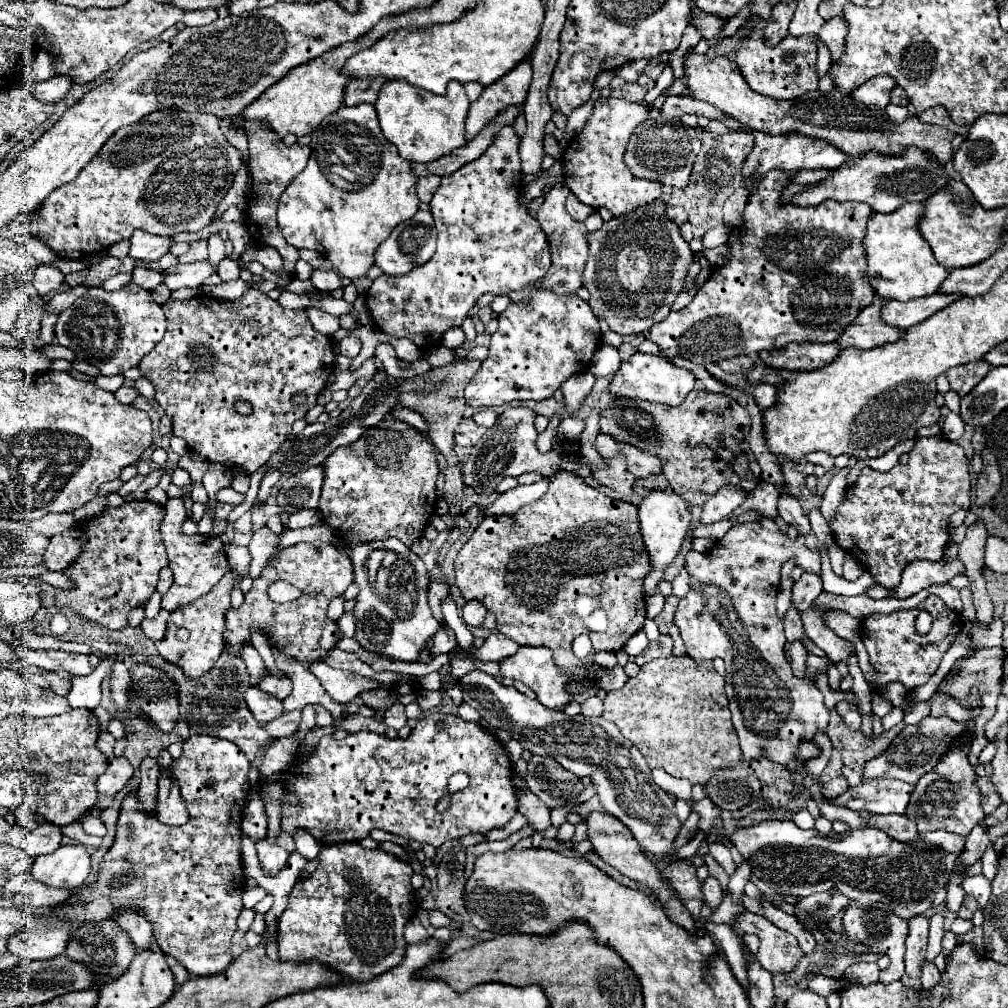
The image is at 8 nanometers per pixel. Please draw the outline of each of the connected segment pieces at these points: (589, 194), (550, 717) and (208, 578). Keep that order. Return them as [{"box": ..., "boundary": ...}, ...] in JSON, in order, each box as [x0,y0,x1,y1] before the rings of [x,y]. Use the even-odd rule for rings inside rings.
[{"box":[564,98,662,216],"boundary":[[[598,98],[592,118],[586,122],[582,134],[578,134],[564,152],[564,180],[576,198],[592,208],[608,208],[614,216],[624,216],[636,206],[644,206],[662,194],[662,184],[636,178],[624,164],[626,136],[648,118],[644,104],[626,102],[622,98]]]},{"box":[458,670,682,864],"boundary":[[[480,670],[464,674],[458,684],[466,694],[464,702],[476,708],[490,726],[510,730],[512,736],[522,742],[522,748],[532,754],[556,758],[576,776],[592,776],[604,810],[632,830],[634,838],[648,854],[652,854],[654,862],[660,864],[672,856],[674,840],[682,828],[674,800],[652,782],[644,756],[620,734],[616,724],[604,718],[586,718],[582,714],[568,716],[566,712],[546,708],[538,700],[518,692],[514,686],[504,686],[496,682],[494,676]]]},{"box":[160,498,230,612],"boundary":[[[182,498],[168,500],[164,510],[166,510],[166,516],[160,524],[160,534],[162,534],[162,542],[168,550],[168,560],[170,560],[168,566],[174,572],[174,582],[172,582],[170,590],[162,596],[162,608],[174,612],[174,608],[184,608],[186,604],[192,604],[196,598],[210,592],[210,588],[230,570],[230,566],[226,560],[224,544],[216,536],[202,536],[202,534],[186,536],[186,534],[182,534],[180,528],[182,528],[182,522],[186,520],[186,510],[184,510]]]}]

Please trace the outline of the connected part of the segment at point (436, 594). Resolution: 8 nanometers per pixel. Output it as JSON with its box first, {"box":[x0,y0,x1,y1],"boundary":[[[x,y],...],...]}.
{"box":[428,582,450,622],"boundary":[[[432,582],[432,584],[428,586],[428,602],[430,602],[432,614],[434,614],[440,622],[444,622],[444,616],[442,616],[442,612],[440,612],[440,600],[442,600],[448,592],[450,592],[448,582]]]}

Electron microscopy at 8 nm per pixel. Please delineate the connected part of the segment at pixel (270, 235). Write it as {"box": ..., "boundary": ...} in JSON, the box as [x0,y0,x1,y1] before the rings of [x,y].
{"box":[240,124,310,292],"boundary":[[[260,124],[250,126],[248,128],[248,148],[250,148],[250,160],[248,160],[248,170],[254,182],[254,194],[248,200],[248,228],[252,232],[252,238],[256,238],[262,246],[270,246],[276,248],[284,260],[284,268],[282,272],[268,272],[260,262],[240,263],[240,267],[246,267],[252,274],[264,278],[264,280],[272,280],[278,284],[278,288],[284,292],[286,286],[290,284],[292,276],[294,276],[294,264],[298,260],[298,248],[288,246],[288,242],[284,240],[284,236],[278,230],[278,222],[276,222],[276,206],[278,206],[278,198],[280,194],[286,190],[286,186],[306,168],[306,162],[310,158],[310,148],[308,146],[284,146],[282,142],[274,142],[270,136],[264,136],[264,132],[270,132],[268,128],[262,128]]]}

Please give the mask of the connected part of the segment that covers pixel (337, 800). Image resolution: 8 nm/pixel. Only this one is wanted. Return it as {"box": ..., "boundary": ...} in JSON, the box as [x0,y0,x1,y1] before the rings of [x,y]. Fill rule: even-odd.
{"box":[282,712,518,848],"boundary":[[[432,712],[420,718],[406,740],[392,740],[374,732],[354,732],[342,740],[324,736],[318,748],[310,754],[308,762],[290,766],[284,772],[282,784],[286,792],[296,792],[300,798],[298,806],[290,806],[286,796],[282,798],[282,828],[290,834],[294,834],[298,826],[306,828],[320,844],[356,842],[366,838],[370,830],[380,828],[406,840],[418,840],[438,848],[452,838],[462,838],[474,832],[488,834],[494,828],[502,828],[518,812],[518,792],[512,782],[512,760],[506,746],[478,722],[466,722],[460,716],[442,712]],[[456,772],[466,772],[470,784],[464,790],[450,794],[448,780]],[[446,794],[450,794],[452,802],[450,808],[440,814],[436,810],[436,802]]]}

